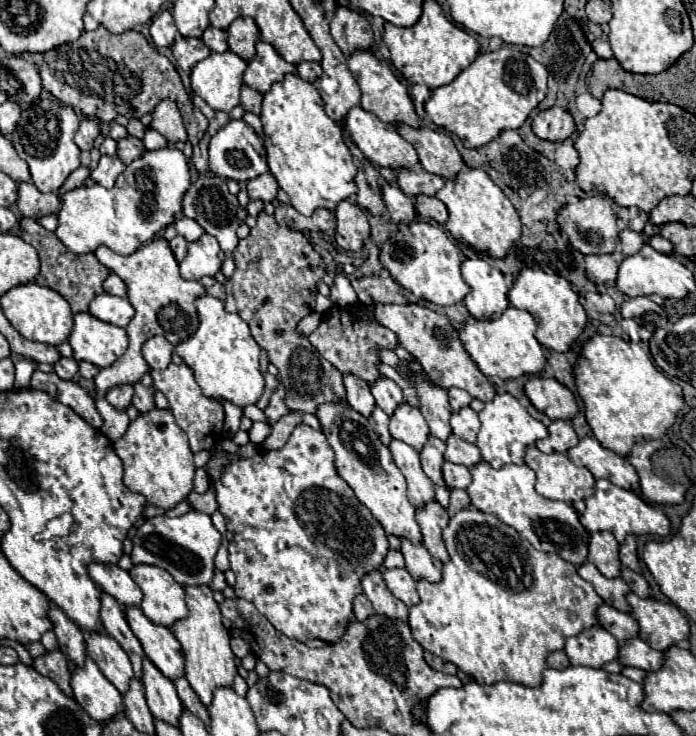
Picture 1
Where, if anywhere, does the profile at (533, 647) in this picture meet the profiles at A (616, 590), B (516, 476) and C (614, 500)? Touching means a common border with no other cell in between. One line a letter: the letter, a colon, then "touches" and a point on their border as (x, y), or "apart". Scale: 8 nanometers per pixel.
A: touches (591, 585)
B: touches (524, 537)
C: apart

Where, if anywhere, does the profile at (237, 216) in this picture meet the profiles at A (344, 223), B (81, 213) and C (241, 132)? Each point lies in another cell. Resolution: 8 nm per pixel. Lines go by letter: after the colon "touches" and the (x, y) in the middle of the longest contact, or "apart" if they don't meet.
A: apart
B: touches (183, 196)
C: touches (218, 175)

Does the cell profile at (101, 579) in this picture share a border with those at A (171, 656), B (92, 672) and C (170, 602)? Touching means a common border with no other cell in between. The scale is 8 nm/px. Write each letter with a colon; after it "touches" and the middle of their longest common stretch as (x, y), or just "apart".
A: touches (132, 605)
B: apart
C: touches (137, 587)

